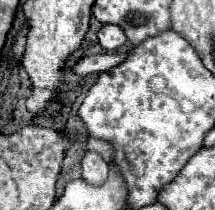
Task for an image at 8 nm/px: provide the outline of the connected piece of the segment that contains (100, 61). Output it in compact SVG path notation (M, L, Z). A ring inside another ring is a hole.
M118 51L118 53L102 53L102 55L90 55L84 57L76 63L74 73L84 77L88 73L104 73L116 65L120 65L122 61L126 61L126 57L130 55L130 51Z

